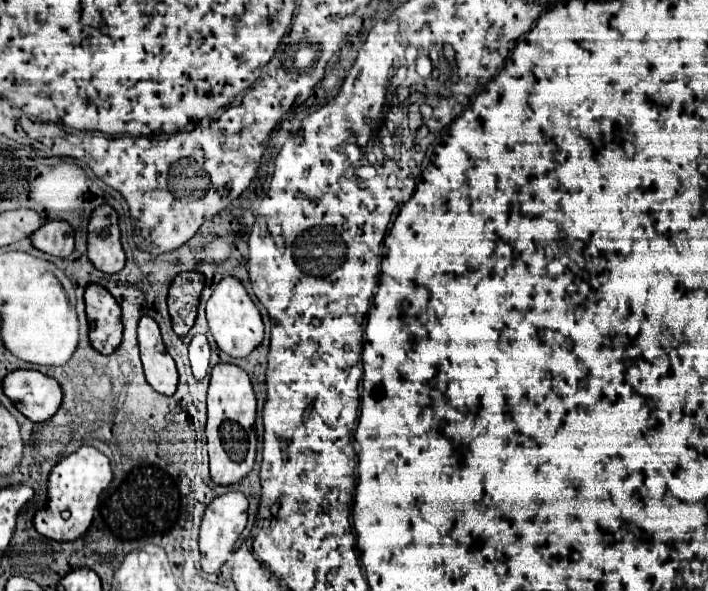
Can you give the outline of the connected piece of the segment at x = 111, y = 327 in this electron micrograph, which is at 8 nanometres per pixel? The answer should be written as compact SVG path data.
M89 285L85 289L87 321L89 321L89 341L93 349L103 355L113 353L121 343L121 307L113 295L101 285Z

